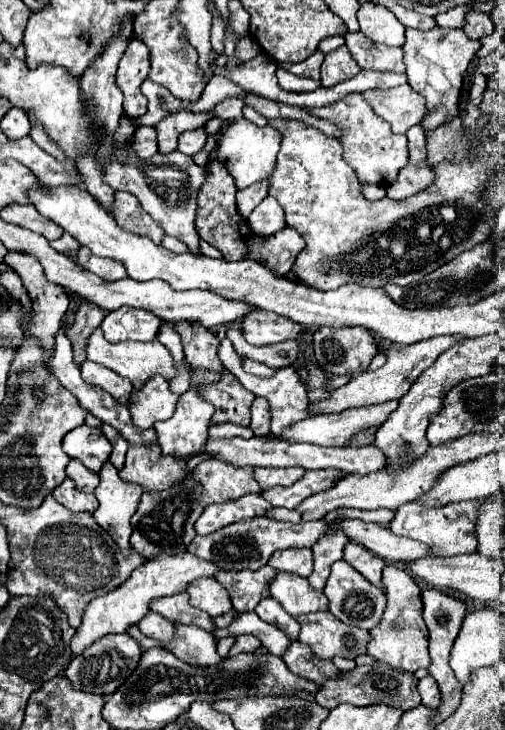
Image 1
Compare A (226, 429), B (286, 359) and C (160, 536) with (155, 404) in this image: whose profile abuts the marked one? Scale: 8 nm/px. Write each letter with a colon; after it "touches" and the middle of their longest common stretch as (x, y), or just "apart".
A: apart
B: apart
C: apart

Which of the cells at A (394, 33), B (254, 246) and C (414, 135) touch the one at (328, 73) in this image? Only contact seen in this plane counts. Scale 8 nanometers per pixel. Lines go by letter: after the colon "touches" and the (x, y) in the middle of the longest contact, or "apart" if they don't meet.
A: apart
B: apart
C: apart

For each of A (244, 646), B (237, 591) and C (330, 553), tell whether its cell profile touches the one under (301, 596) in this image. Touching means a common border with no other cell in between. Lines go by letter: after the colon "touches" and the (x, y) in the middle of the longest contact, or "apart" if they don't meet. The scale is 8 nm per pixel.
A: apart
B: touches (271, 582)
C: touches (311, 586)

